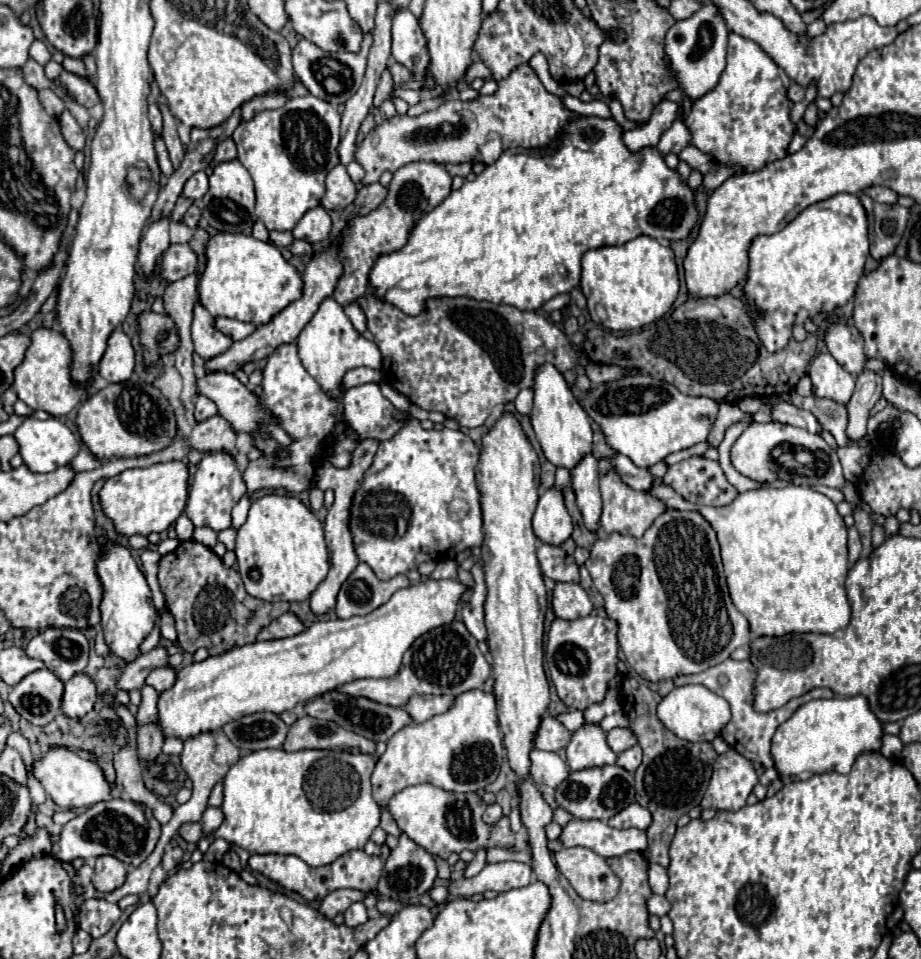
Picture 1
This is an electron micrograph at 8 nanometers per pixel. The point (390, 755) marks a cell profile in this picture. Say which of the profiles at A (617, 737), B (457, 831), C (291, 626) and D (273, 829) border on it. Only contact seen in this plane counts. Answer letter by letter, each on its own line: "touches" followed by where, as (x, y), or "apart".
A: apart
B: touches (428, 783)
C: apart
D: touches (372, 789)

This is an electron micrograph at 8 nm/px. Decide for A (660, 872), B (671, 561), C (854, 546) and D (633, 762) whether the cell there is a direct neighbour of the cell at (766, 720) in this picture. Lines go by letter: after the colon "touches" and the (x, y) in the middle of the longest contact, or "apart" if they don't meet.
A: apart
B: touches (701, 671)
C: apart
D: apart

